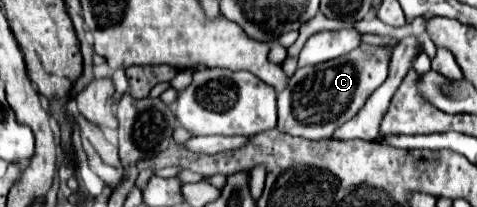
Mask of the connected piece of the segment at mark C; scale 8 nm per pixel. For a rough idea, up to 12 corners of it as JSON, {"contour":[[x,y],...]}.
{"contour":[[391,46],[299,68],[285,134],[323,140],[385,82]]}

